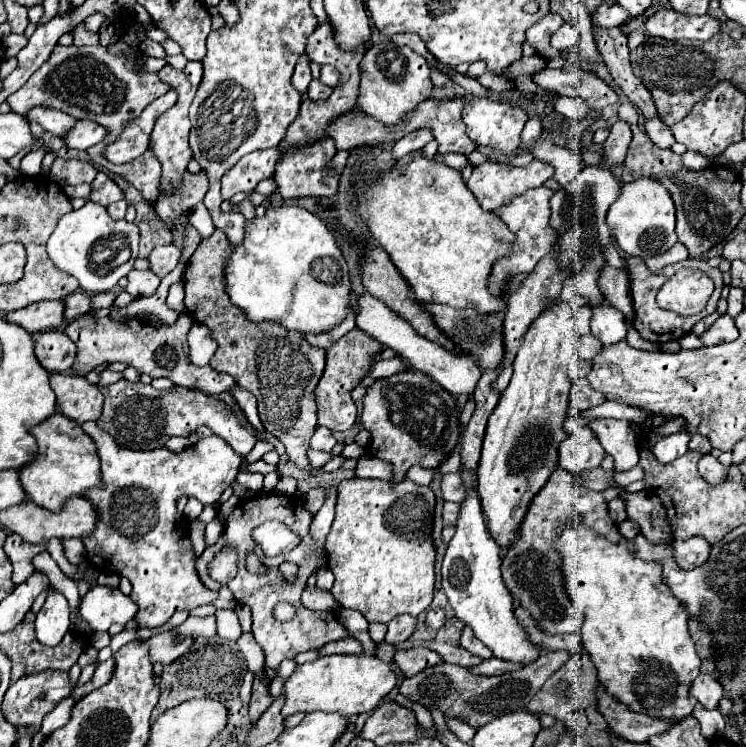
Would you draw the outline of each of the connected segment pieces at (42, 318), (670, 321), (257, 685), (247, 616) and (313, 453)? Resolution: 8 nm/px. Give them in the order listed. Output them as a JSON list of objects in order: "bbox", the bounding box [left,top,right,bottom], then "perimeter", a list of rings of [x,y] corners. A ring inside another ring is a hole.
[{"bbox":[6,300,64,334],"perimeter":[[[44,300],[34,302],[26,308],[12,310],[6,314],[8,322],[26,328],[30,334],[38,334],[48,328],[58,328],[64,320],[64,304],[62,300]]]},{"bbox":[626,258,724,344],"perimeter":[[[628,258],[626,270],[628,270],[630,296],[632,296],[634,312],[636,312],[636,316],[634,316],[634,328],[638,330],[638,334],[640,334],[644,340],[654,342],[654,344],[662,344],[662,342],[668,342],[668,340],[680,340],[682,336],[686,336],[686,334],[694,328],[694,324],[696,324],[698,320],[702,320],[704,316],[708,316],[708,314],[712,314],[712,312],[716,312],[716,306],[718,306],[718,300],[720,300],[720,292],[722,292],[722,288],[724,288],[724,284],[722,284],[722,270],[720,270],[720,268],[712,268],[712,266],[710,266],[706,260],[702,260],[702,258],[686,258],[684,262],[670,264],[666,270],[656,272],[656,274],[648,270],[648,266],[646,266],[646,262],[644,262],[642,258]],[[684,266],[700,268],[702,272],[710,274],[712,280],[714,280],[714,284],[716,284],[716,290],[714,290],[714,294],[712,294],[708,306],[704,308],[704,312],[700,312],[700,314],[696,314],[696,316],[688,316],[688,318],[678,316],[678,314],[672,314],[672,312],[668,312],[668,310],[662,310],[662,308],[658,308],[658,304],[656,304],[656,292],[662,288],[662,284],[664,284],[676,270],[680,270],[680,268],[684,268]]]},{"bbox":[250,678,272,722],"perimeter":[[[254,678],[254,686],[252,686],[252,698],[250,698],[250,720],[256,722],[260,718],[260,714],[272,704],[272,696],[268,692],[268,686],[264,684],[264,680]]]},{"bbox":[234,604,252,632],"perimeter":[[[238,604],[234,608],[234,612],[238,612],[239,622],[243,632],[250,632],[252,627],[252,612],[248,606]]]},{"bbox":[308,450,332,468],"perimeter":[[[308,450],[308,460],[310,460],[310,466],[312,468],[322,468],[332,456],[328,452],[320,452],[320,450]]]}]

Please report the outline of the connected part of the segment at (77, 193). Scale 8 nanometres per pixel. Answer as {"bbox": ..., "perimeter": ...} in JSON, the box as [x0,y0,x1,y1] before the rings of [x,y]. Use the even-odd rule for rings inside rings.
{"bbox":[64,183,92,200],"perimeter":[[[87,183],[77,186],[67,184],[64,188],[64,192],[68,197],[83,198],[85,200],[89,200],[92,187],[91,184]]]}

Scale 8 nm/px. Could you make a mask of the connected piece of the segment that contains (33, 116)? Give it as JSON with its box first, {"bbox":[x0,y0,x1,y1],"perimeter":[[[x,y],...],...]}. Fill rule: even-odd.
{"bbox":[26,106,76,136],"perimeter":[[[38,106],[32,108],[26,116],[28,116],[28,120],[34,120],[40,126],[44,126],[54,136],[62,136],[76,122],[72,116],[68,116],[68,114],[60,112],[60,110],[54,110],[54,108],[38,108]]]}

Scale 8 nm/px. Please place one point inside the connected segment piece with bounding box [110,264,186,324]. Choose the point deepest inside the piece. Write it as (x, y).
(156, 304)

